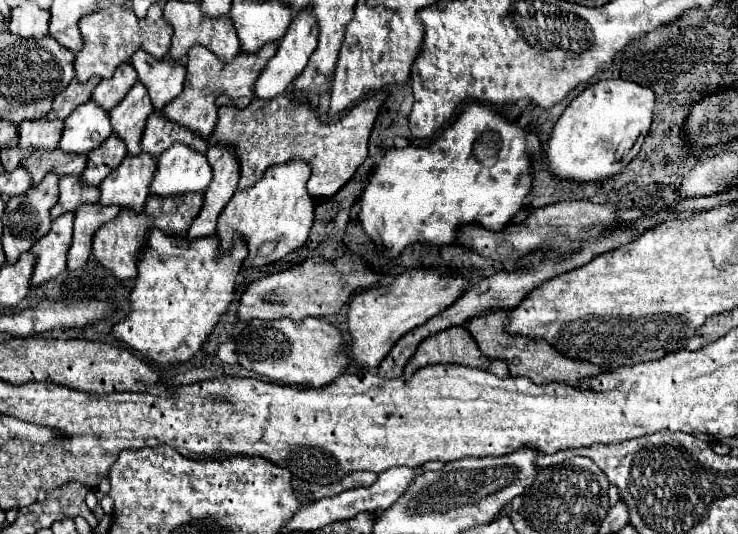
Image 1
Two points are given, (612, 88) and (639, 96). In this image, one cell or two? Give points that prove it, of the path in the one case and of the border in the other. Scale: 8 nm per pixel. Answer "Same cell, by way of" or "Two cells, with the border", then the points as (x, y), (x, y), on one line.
Same cell, by way of (627, 89)

